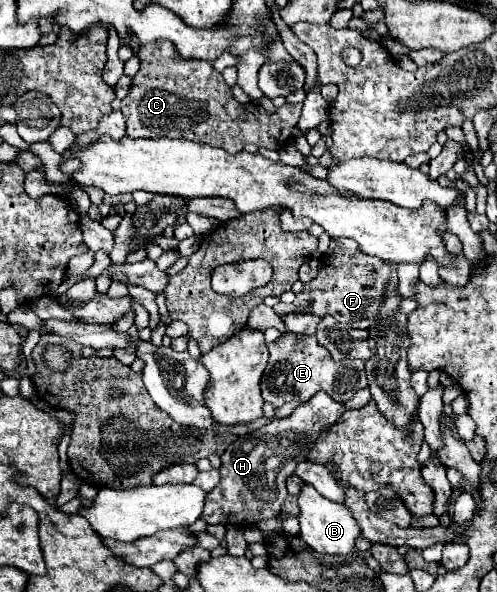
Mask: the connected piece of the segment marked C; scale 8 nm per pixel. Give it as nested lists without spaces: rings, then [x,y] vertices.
[[[156,40],[152,44],[142,44],[140,48],[140,70],[134,76],[134,84],[128,96],[122,100],[122,114],[126,116],[126,134],[130,138],[190,138],[194,142],[204,142],[210,146],[220,146],[230,154],[240,152],[246,144],[256,144],[268,150],[280,150],[284,140],[290,140],[292,130],[302,114],[302,104],[284,104],[276,112],[266,112],[260,104],[248,102],[240,104],[230,86],[224,82],[222,74],[214,70],[210,62],[204,60],[184,60],[170,40]]]

